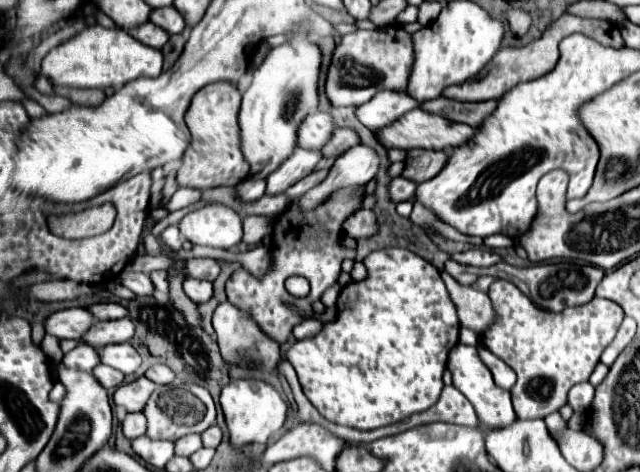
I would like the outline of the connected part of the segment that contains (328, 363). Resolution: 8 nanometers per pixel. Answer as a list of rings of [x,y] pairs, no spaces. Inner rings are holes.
[[[367,257],[363,263],[369,277],[343,287],[337,301],[337,319],[325,323],[319,335],[295,341],[285,359],[293,365],[305,395],[325,419],[369,431],[403,421],[437,403],[443,389],[441,375],[447,369],[447,355],[459,343],[461,325],[455,303],[449,299],[437,269],[401,269],[401,265],[389,265],[389,261],[373,261],[373,257]]]

